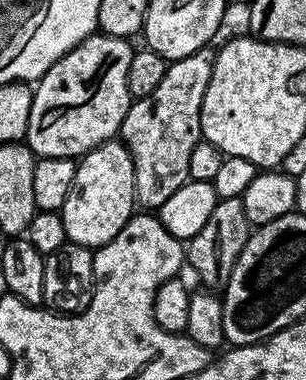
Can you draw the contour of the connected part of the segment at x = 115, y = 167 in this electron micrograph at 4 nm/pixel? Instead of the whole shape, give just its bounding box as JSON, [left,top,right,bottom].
[61,140,136,251]

